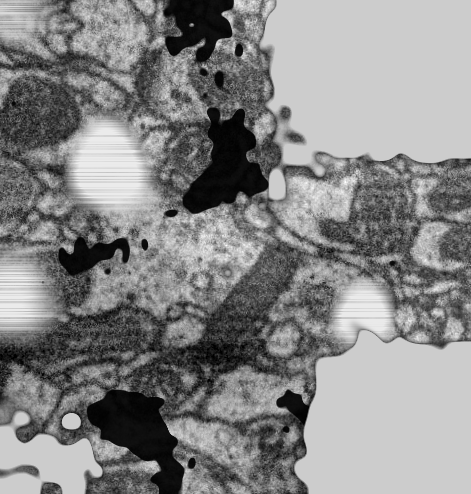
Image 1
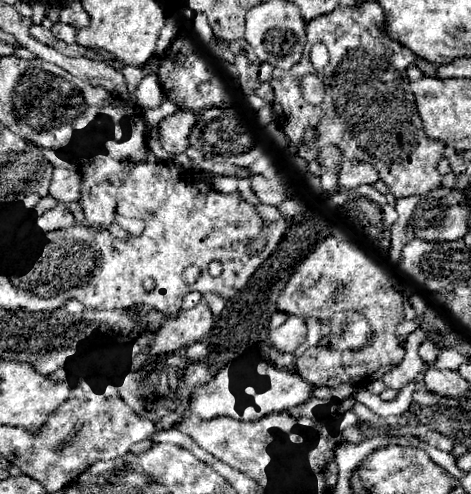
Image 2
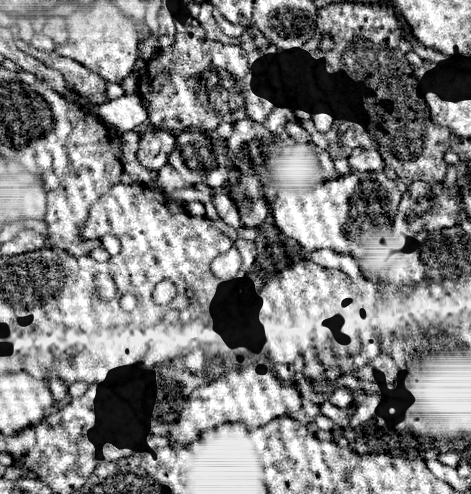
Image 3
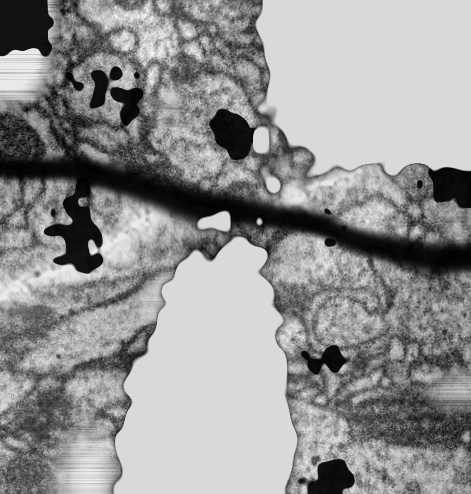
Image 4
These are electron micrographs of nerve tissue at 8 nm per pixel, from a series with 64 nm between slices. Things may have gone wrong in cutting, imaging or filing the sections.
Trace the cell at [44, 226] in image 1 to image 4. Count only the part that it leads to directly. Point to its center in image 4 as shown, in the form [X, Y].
[13, 238]

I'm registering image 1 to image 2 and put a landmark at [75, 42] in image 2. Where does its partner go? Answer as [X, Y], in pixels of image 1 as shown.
[65, 52]

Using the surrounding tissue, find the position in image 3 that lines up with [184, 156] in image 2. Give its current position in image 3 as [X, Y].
[157, 174]

